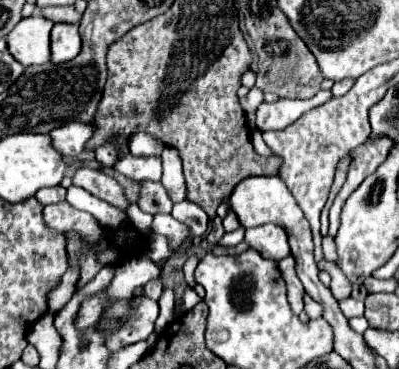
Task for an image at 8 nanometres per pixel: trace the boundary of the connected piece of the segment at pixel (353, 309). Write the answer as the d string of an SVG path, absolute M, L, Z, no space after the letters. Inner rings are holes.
M353 298L341 302L341 310L347 318L355 318L355 316L363 316L363 302L357 302Z

